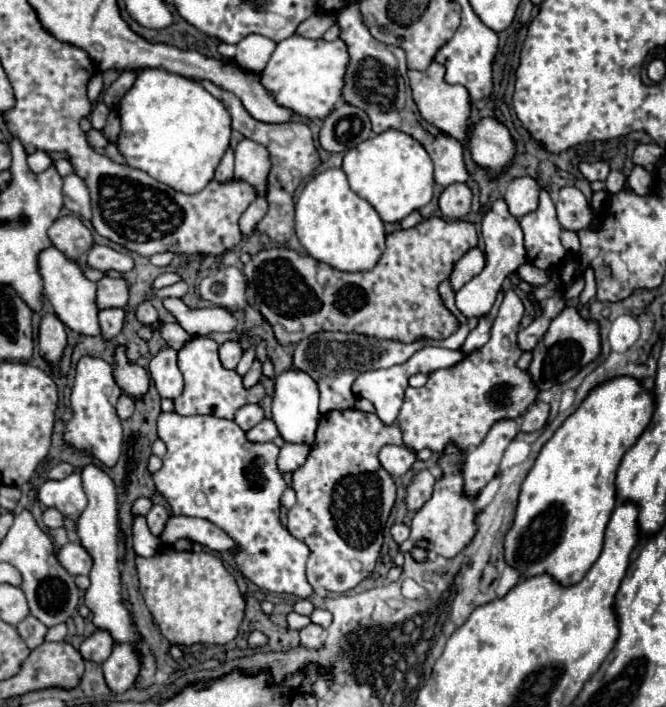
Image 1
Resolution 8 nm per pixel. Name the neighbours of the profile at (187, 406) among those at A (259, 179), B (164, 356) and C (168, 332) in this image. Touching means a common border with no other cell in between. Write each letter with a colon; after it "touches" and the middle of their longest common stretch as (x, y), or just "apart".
A: apart
B: touches (181, 374)
C: touches (184, 344)

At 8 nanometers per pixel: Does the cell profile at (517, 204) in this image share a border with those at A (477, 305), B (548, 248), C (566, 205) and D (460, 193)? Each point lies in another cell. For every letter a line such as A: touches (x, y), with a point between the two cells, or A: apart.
A: touches (508, 208)
B: touches (536, 208)
C: apart
D: apart

